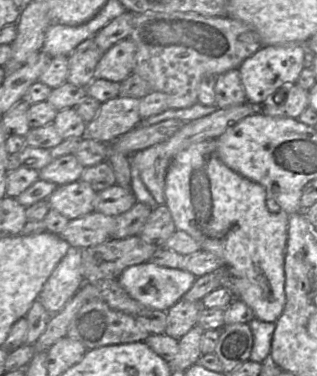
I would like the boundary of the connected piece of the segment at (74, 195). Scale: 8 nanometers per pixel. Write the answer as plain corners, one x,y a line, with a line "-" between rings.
81,180
58,186
47,198
51,209
69,220
74,220
94,211
97,192

